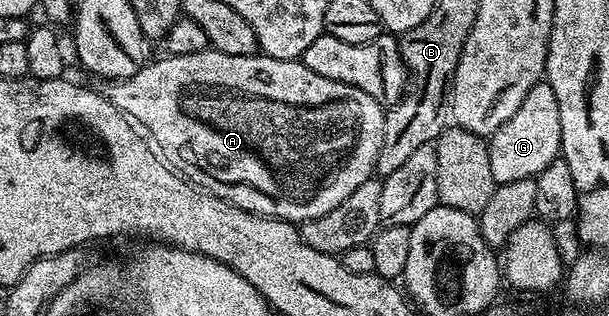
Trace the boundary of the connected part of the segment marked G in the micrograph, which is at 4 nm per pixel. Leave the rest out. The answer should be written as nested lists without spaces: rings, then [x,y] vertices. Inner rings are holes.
[[[548,81],[536,83],[523,97],[523,105],[499,125],[494,135],[488,136],[491,157],[491,177],[494,184],[536,179],[561,153],[561,126],[559,125],[559,101],[555,101],[555,89]]]

